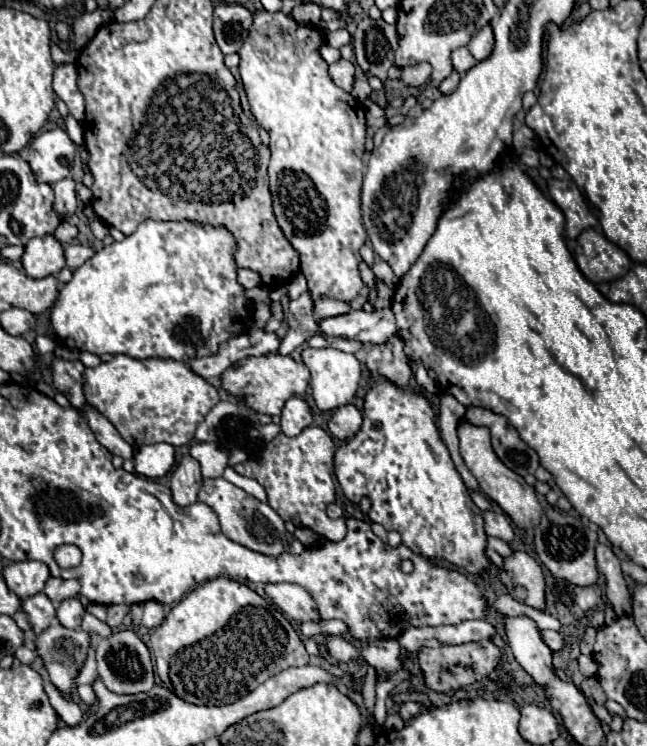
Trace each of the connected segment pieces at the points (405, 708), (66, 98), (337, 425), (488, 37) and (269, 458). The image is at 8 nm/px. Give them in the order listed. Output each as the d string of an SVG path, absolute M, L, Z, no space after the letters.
M405 702L405 704L399 708L399 714L401 714L401 718L407 722L409 718L421 714L421 710L423 710L423 704L419 704L419 702Z
M59 64L53 72L53 90L67 104L69 112L81 122L83 120L83 96L77 90L77 70L73 64Z
M347 404L347 406L337 408L335 414L331 416L329 432L339 440L347 440L355 436L355 432L361 428L361 422L363 422L361 412L353 404Z
M485 24L473 38L471 38L471 42L467 44L467 48L469 48L469 52L477 58L477 60L485 60L489 54L491 54L491 50L493 50L493 32L491 32L491 24Z
M319 426L305 428L299 436L289 438L285 434L275 436L261 454L261 460L247 460L237 464L235 470L241 476L255 478L269 496L269 506L283 518L291 520L295 526L309 528L321 538L331 542L341 542L347 534L345 520L331 520L325 508L335 502L335 476L333 476L333 454L335 442L329 432Z

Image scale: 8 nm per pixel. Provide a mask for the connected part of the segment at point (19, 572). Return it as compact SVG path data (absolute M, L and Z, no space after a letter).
M25 560L25 562L11 562L3 570L3 580L11 592L15 592L19 598L35 596L43 590L45 582L49 580L49 568L43 562L37 560Z

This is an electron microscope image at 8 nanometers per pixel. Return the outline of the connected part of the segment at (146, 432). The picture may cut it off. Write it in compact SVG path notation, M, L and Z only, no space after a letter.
M115 354L109 362L85 368L83 390L87 404L99 410L133 448L157 442L167 442L175 448L191 444L195 428L219 402L219 392L185 368L183 362L159 358L133 360L125 354Z

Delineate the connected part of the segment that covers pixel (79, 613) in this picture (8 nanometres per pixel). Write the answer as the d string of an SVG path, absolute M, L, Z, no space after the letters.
M69 598L65 602L59 602L57 604L57 620L63 624L63 626L69 626L69 628L79 628L81 626L81 618L83 618L83 606L77 598Z

